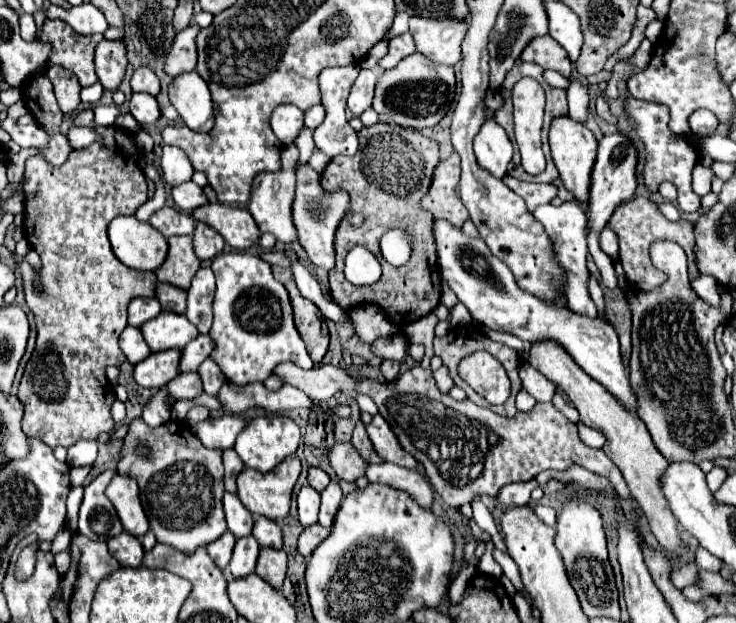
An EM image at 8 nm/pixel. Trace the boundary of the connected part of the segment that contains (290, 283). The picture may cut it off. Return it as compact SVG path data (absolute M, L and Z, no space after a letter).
M272 267L272 271L274 271L274 277L290 293L290 301L292 301L292 307L294 307L294 323L296 323L296 329L300 331L300 335L302 335L302 339L306 343L306 349L308 349L312 361L320 363L322 357L328 351L328 337L330 337L326 321L324 321L320 309L310 299L300 295L290 269Z

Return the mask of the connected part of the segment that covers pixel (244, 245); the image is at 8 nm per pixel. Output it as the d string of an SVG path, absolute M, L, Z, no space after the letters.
M206 203L198 207L192 217L214 227L224 237L224 241L238 251L250 249L260 239L260 229L246 209L224 203Z

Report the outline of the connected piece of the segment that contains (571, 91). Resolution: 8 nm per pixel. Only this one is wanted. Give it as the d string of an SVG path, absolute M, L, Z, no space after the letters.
M577 78L568 87L568 105L570 105L570 119L586 125L589 111L589 95Z

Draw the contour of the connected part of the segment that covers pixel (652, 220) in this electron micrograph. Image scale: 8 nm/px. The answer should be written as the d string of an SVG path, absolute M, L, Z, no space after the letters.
M634 197L634 199L618 205L614 215L610 217L608 225L620 237L620 261L624 265L626 277L640 291L652 291L652 289L656 289L658 285L662 285L666 281L666 275L652 265L650 255L648 255L648 247L656 239L670 239L670 241L676 241L678 245L682 245L682 249L688 255L688 275L690 275L690 279L700 277L700 273L696 269L696 263L694 263L694 231L692 231L692 223L688 223L684 219L674 221L674 223L668 221L658 211L658 205L652 203L648 197Z

